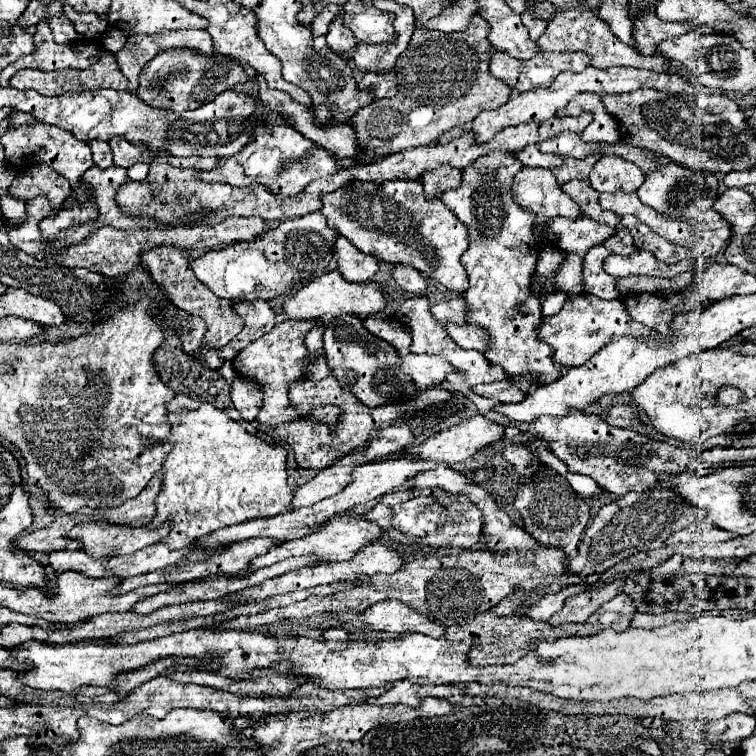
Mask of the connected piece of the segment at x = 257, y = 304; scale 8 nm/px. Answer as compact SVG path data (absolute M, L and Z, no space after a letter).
M258 299L254 303L242 301L242 303L236 303L234 309L244 319L244 328L234 338L234 341L216 351L218 357L222 357L222 359L234 359L246 345L260 339L276 323L276 313L268 305L268 301L262 301L262 299Z

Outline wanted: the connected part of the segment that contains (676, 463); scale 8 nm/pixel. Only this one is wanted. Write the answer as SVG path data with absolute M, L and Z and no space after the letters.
M572 409L564 417L542 417L530 425L518 425L520 431L542 437L550 443L550 451L566 463L572 473L592 477L602 489L614 495L626 495L628 491L648 491L654 487L654 475L660 473L696 473L718 465L734 465L748 461L748 449L720 449L704 451L700 457L684 457L684 447L674 447L650 437L642 437L630 429L618 429L604 423L598 415L586 415Z

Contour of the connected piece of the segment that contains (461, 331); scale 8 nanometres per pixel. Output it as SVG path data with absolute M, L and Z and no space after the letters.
M446 325L446 331L462 349L476 349L480 353L488 349L488 333L484 333L484 329L480 329L478 325Z

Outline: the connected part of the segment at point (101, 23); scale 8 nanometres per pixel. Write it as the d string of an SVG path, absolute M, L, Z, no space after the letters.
M64 5L63 12L80 35L98 37L108 29L108 21L100 19L96 13L78 13L69 5Z

